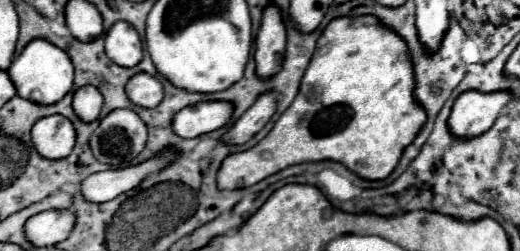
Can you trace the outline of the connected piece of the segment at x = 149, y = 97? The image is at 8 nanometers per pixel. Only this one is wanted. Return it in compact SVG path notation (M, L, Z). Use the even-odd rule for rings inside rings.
M138 73L126 83L126 95L134 105L152 109L162 101L164 89L156 77L148 73Z

